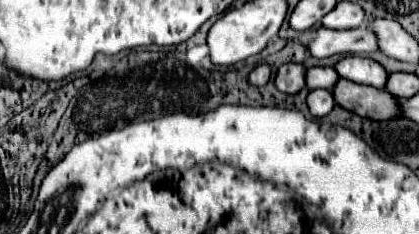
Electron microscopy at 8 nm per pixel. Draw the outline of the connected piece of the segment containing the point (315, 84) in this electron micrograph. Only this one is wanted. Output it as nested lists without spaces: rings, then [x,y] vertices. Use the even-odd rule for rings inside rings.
[[[310,68],[306,72],[306,82],[308,82],[308,88],[328,88],[332,90],[334,84],[338,82],[338,72],[334,68]]]

